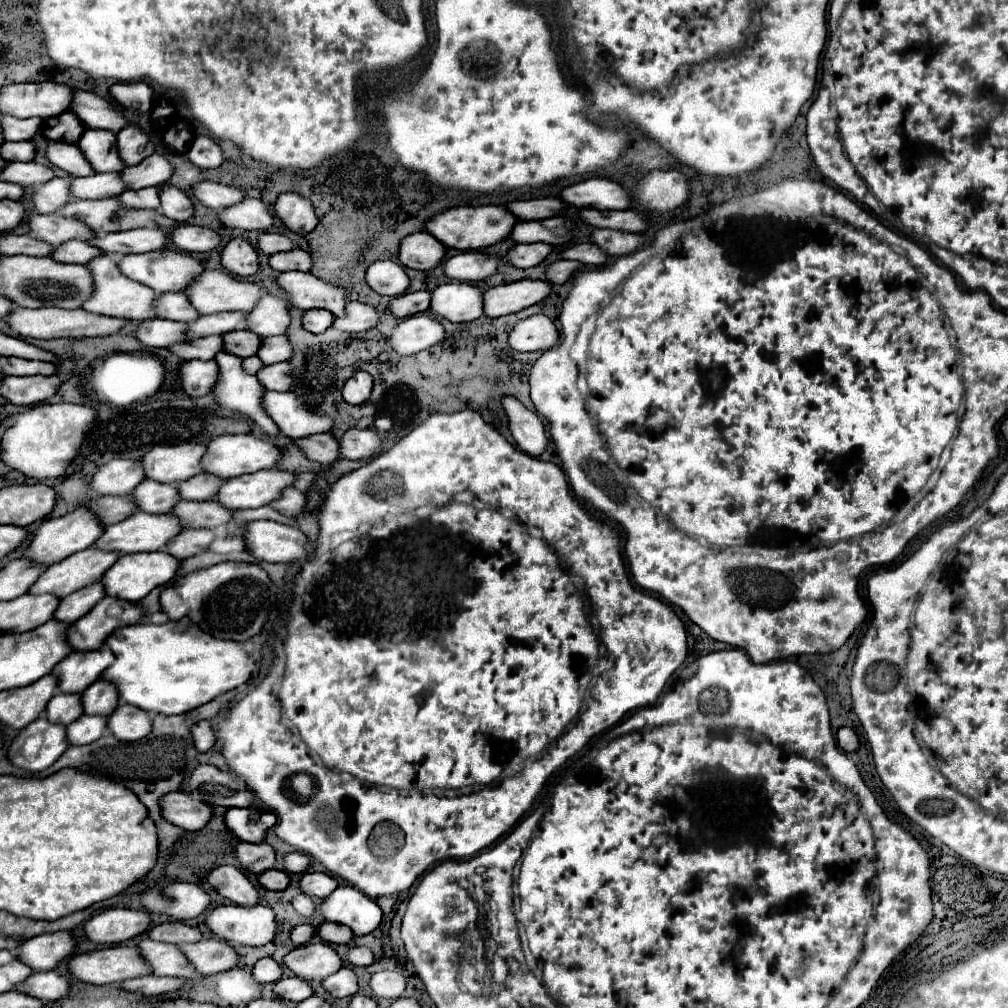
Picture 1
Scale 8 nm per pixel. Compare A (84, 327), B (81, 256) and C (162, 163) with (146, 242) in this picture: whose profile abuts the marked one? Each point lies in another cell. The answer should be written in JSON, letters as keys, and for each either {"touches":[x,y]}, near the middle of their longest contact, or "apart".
{"A":"apart","B":{"touches":[97,247]},"C":"apart"}

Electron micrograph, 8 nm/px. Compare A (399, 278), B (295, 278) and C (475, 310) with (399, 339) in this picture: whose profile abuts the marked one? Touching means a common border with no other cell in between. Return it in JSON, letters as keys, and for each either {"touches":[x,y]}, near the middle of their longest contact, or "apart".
{"A":"apart","B":"apart","C":{"touches":[434,316]}}

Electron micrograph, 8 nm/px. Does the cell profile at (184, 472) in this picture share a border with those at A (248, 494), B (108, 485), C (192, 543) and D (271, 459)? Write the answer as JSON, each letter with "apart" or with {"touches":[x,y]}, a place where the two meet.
{"A":"apart","B":{"touches":[144,468]},"C":"apart","D":{"touches":[204,457]}}

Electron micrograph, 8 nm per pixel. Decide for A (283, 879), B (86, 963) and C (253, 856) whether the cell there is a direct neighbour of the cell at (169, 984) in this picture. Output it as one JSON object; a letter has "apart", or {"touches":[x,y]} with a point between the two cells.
{"A":"apart","B":{"touches":[134,977]},"C":"apart"}

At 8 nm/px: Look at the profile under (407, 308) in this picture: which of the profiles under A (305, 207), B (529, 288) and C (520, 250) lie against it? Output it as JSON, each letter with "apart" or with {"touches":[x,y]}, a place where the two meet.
{"A":"apart","B":"apart","C":"apart"}

